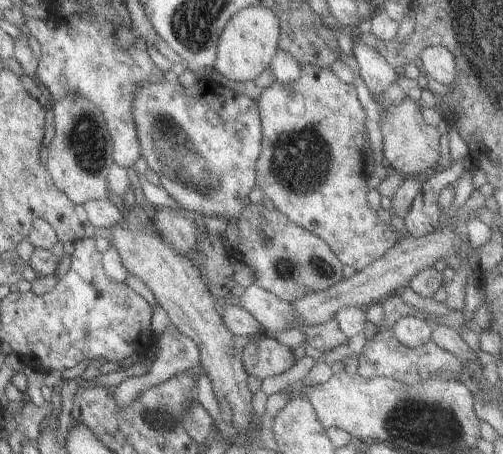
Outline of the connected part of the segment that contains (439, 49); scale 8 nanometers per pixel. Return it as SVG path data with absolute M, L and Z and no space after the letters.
M443 46L426 47L420 54L424 75L440 84L451 85L457 79L457 69L453 55Z

